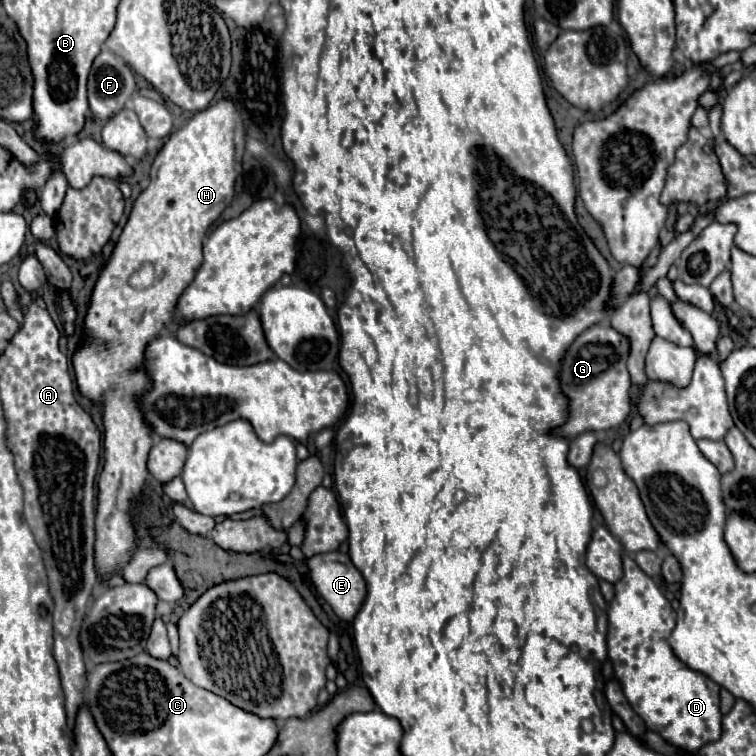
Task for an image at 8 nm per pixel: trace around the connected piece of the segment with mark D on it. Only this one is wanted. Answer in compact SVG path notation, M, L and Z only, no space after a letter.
M623 555L623 569L625 573L615 583L615 597L609 603L607 651L615 677L623 685L623 693L633 711L647 723L647 729L659 733L675 747L697 753L721 735L721 687L707 675L689 669L673 653L667 637L675 627L675 611L655 581L627 555Z

